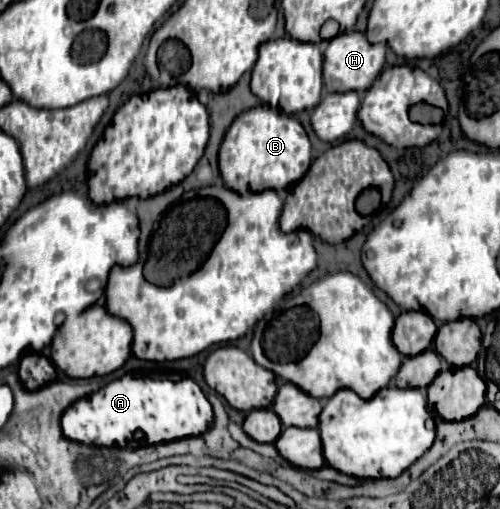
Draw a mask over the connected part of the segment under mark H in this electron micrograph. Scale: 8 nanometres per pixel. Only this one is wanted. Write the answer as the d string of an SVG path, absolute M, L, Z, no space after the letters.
M348 31L336 35L334 39L330 39L330 45L324 53L324 87L328 89L328 93L366 91L380 75L384 67L384 55L386 55L386 43L372 45L368 43L364 33Z

